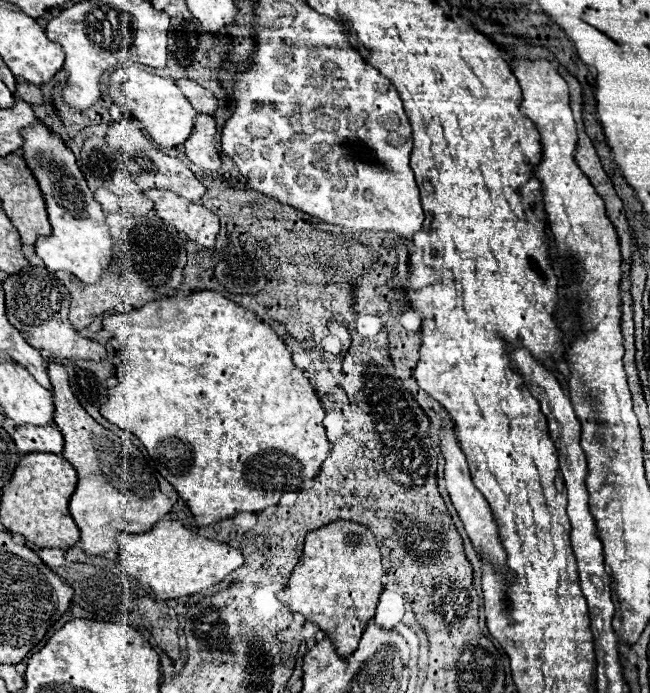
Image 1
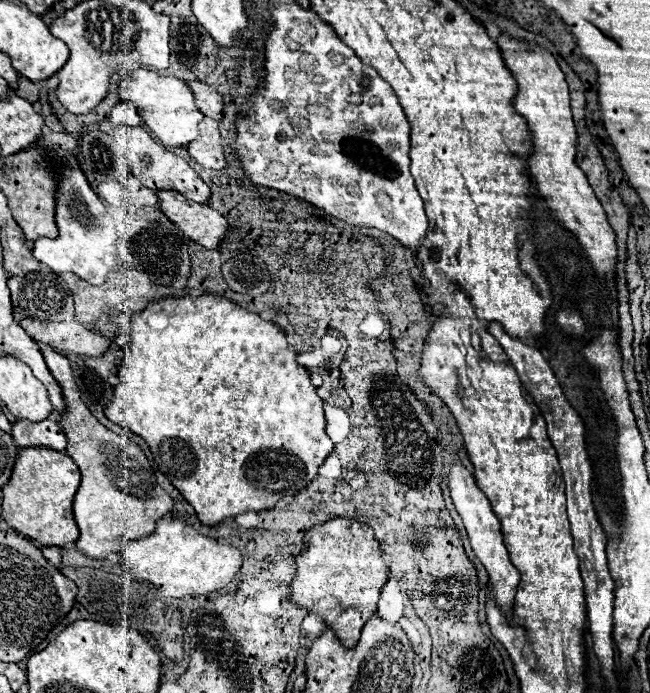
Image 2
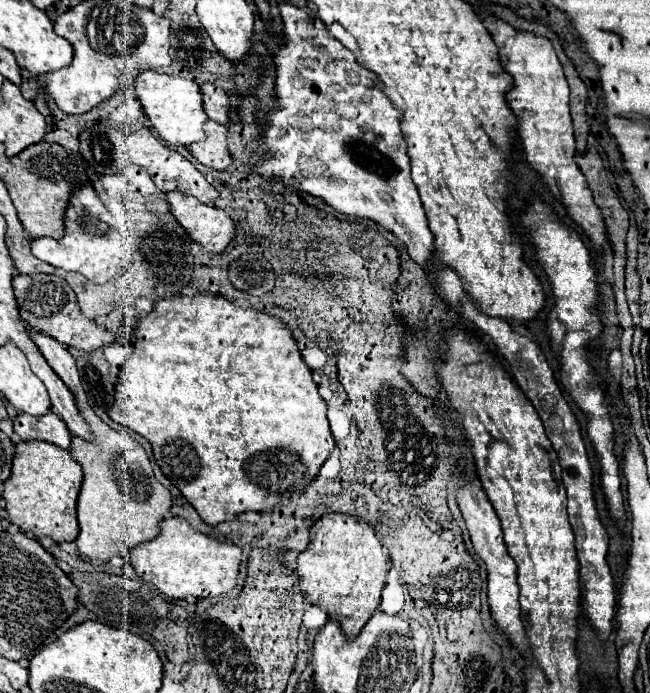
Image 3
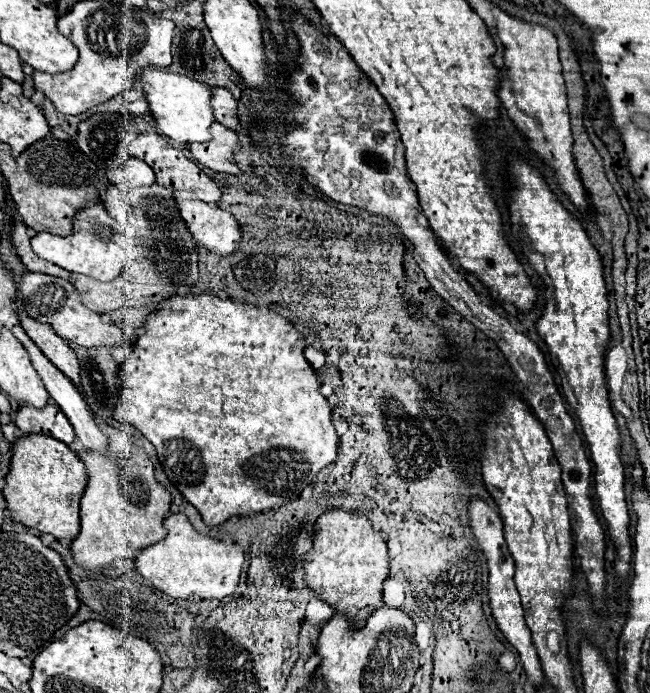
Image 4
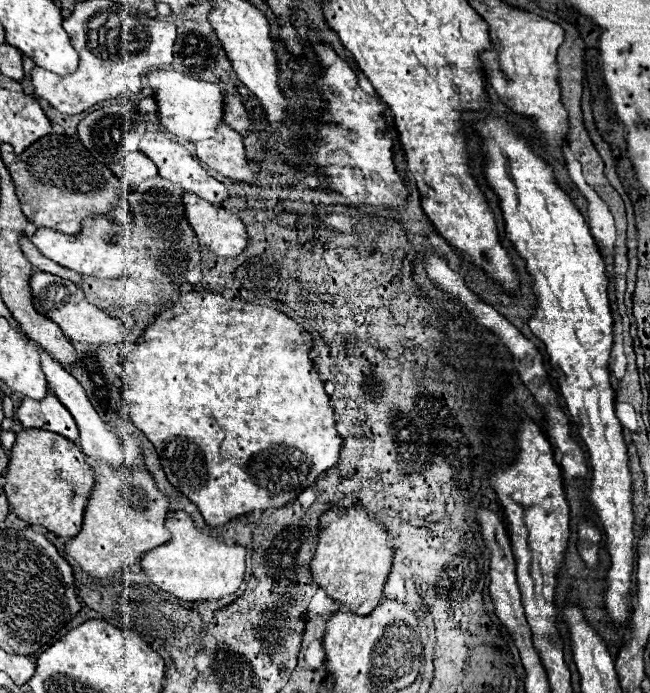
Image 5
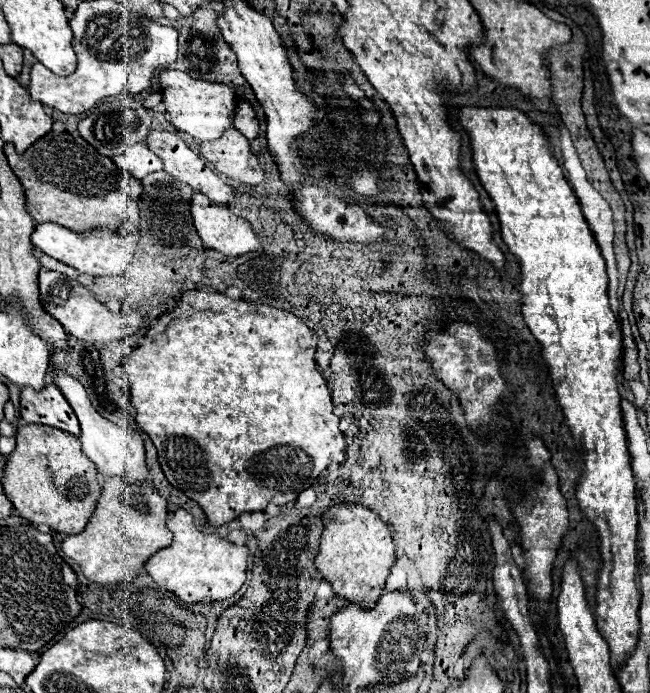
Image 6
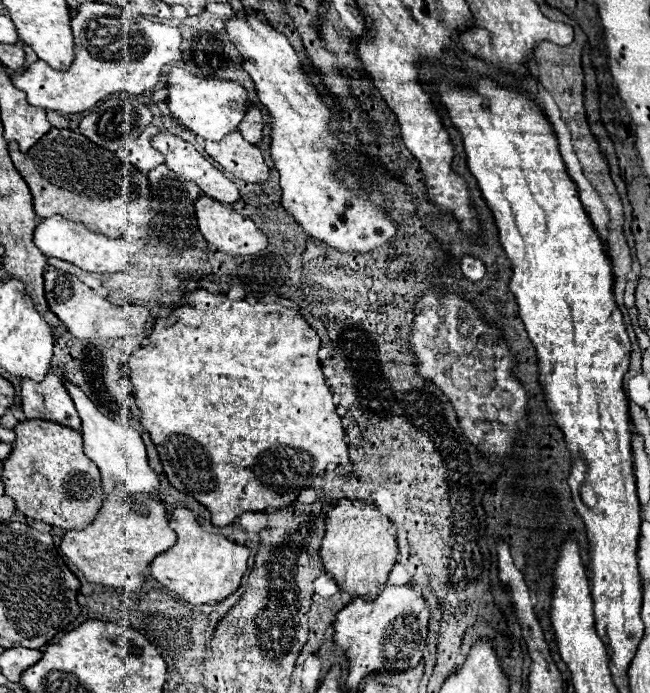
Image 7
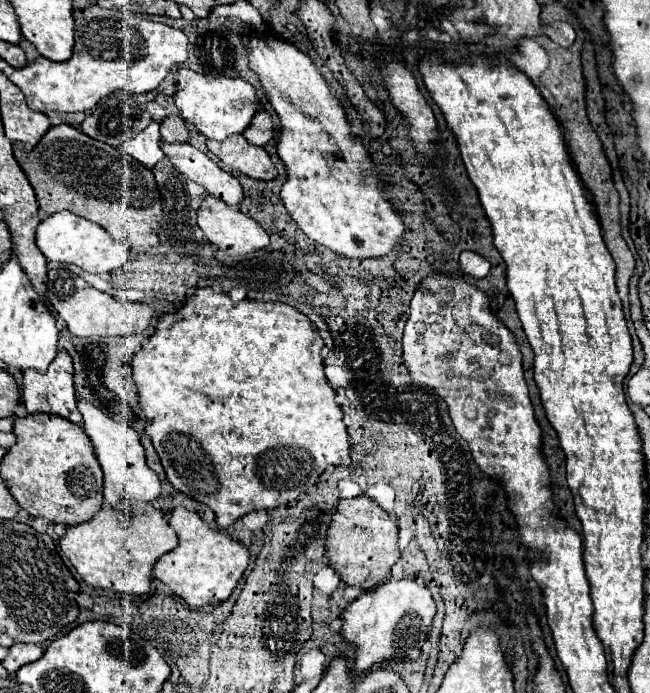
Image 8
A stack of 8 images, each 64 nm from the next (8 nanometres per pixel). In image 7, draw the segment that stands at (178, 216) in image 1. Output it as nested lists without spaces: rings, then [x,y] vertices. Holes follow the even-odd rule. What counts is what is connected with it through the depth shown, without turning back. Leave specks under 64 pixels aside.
[[[202,196],[196,202],[196,218],[198,218],[198,228],[204,234],[210,248],[220,250],[224,254],[248,256],[248,254],[256,254],[256,252],[260,252],[260,250],[264,250],[268,246],[266,234],[262,230],[258,230],[250,218],[244,218],[232,206],[226,206],[222,202],[214,200],[214,198]]]

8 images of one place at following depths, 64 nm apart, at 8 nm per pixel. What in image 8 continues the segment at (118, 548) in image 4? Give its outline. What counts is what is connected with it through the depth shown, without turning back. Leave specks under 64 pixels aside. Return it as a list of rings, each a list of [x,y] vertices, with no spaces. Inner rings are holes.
[[[134,504],[134,518],[130,522],[126,520],[126,514],[104,506],[90,522],[68,526],[60,540],[62,552],[70,558],[88,586],[126,594],[146,594],[150,590],[156,560],[176,546],[178,536],[156,504]]]

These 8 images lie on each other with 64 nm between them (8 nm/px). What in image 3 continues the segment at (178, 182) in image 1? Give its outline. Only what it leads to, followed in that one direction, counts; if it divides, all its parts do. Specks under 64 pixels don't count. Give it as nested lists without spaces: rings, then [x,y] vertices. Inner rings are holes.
[[[142,128],[138,132],[128,134],[128,148],[130,148],[130,160],[142,168],[148,170],[150,178],[154,180],[154,184],[162,190],[162,192],[170,192],[170,190],[178,190],[190,196],[196,196],[200,202],[212,204],[220,194],[218,190],[202,176],[200,170],[194,168],[194,164],[190,160],[186,160],[182,154],[178,154],[176,150],[170,150],[166,144],[162,144],[148,128]]]

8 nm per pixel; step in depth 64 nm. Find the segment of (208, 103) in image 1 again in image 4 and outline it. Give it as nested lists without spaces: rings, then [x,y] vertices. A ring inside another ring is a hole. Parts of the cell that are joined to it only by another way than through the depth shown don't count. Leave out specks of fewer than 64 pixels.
[[[214,88],[212,100],[214,100],[212,108],[214,108],[216,122],[238,132],[242,126],[240,126],[240,118],[238,118],[238,102],[234,100],[234,96],[226,88]]]

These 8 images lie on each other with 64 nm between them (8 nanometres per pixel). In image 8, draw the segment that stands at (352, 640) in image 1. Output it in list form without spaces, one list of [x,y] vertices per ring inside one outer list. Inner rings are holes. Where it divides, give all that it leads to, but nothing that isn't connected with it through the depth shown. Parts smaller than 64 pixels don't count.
[[[368,496],[340,500],[328,528],[326,556],[328,564],[338,570],[342,582],[346,582],[348,586],[358,584],[364,590],[372,590],[378,582],[384,582],[388,578],[390,568],[400,558],[398,526],[390,518],[390,514]]]

